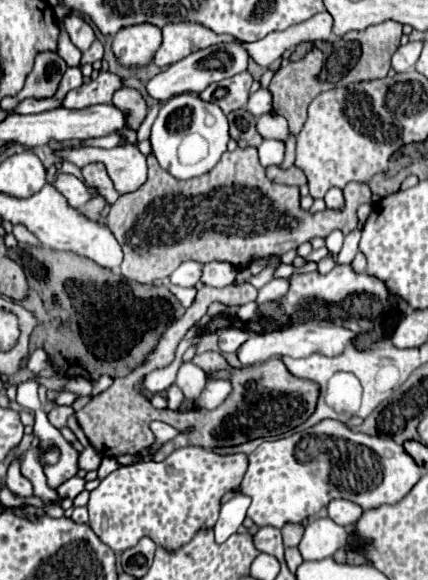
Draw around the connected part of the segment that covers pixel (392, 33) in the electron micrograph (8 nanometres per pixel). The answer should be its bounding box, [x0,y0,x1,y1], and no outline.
[340,21,402,87]

